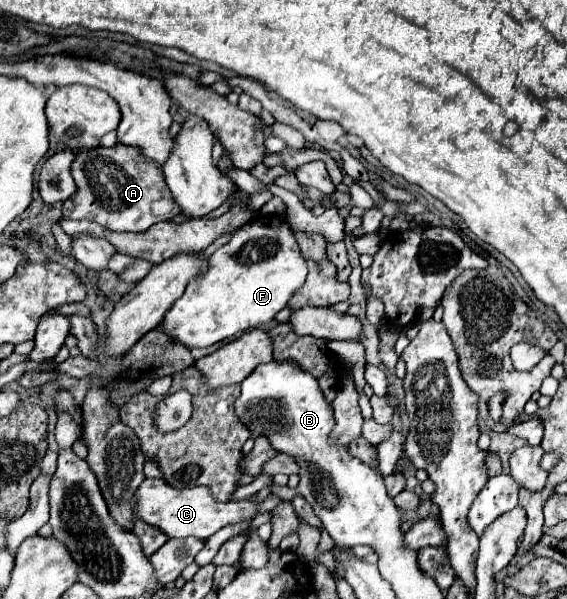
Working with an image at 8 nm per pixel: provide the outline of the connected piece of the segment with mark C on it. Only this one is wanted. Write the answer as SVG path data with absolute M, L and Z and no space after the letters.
M145 479L141 487L137 489L137 507L135 517L141 517L145 523L151 523L159 527L167 537L199 537L209 539L213 533L227 525L245 523L251 521L263 501L271 495L271 491L265 487L259 493L243 499L243 501L217 501L213 493L205 487L189 487L189 489L175 489L163 479Z

